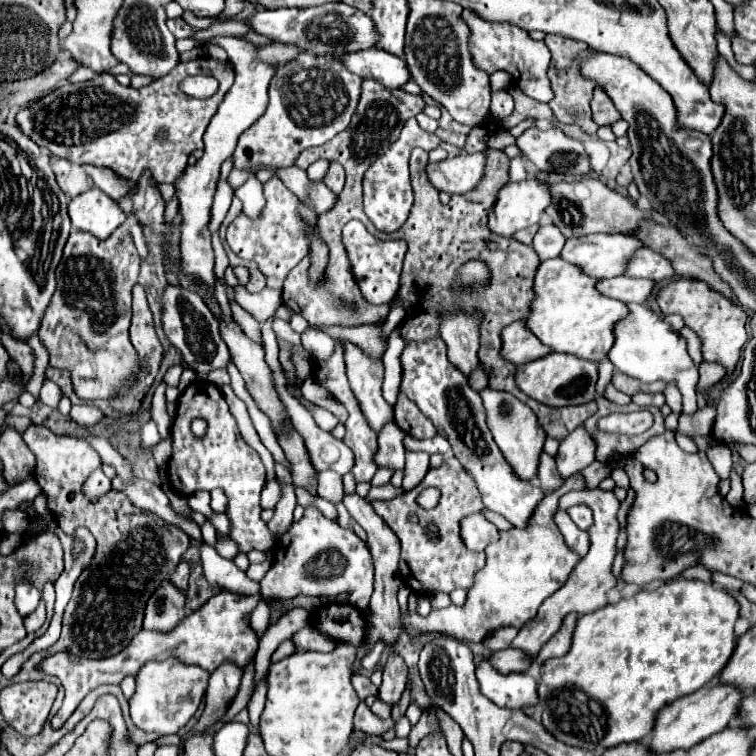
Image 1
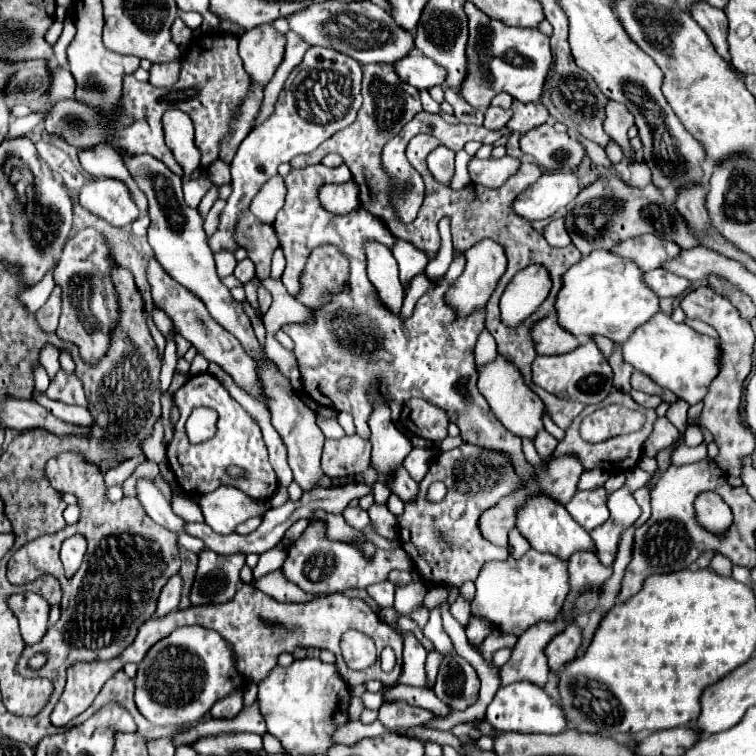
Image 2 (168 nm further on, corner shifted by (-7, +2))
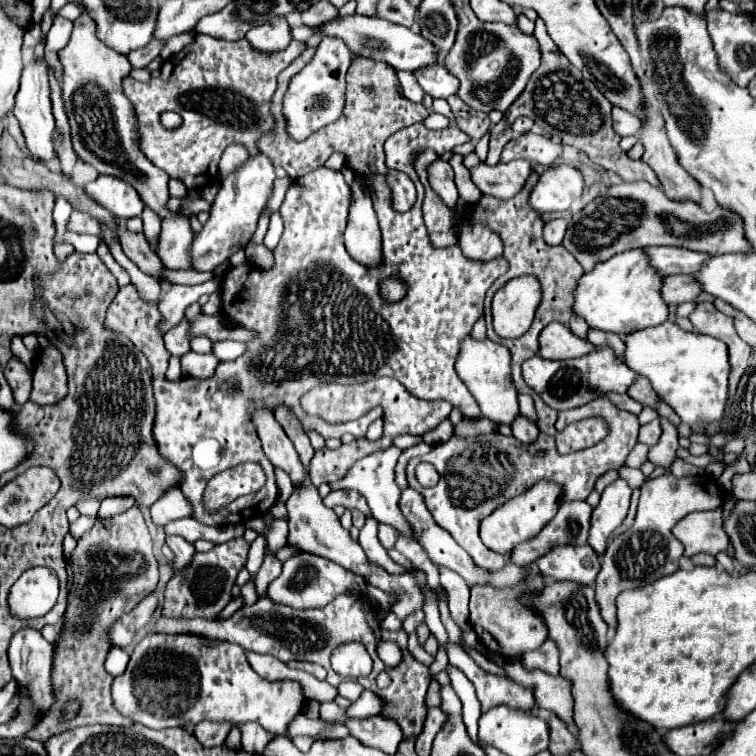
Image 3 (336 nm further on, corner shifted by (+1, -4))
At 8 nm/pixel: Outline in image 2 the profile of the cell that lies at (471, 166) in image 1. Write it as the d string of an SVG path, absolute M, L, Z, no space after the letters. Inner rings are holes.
M472 158L470 160L470 176L474 184L482 184L488 188L500 188L500 184L504 184L504 180L508 180L508 176L514 176L520 168L520 160L518 158L486 158L486 160L478 160Z

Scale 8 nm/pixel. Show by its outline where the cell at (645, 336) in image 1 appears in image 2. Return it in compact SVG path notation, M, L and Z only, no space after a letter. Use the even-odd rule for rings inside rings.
M662 312L636 328L634 334L622 344L622 350L626 362L630 362L636 370L644 372L656 384L668 388L688 404L698 404L706 396L710 382L718 376L720 370L718 340L700 334L686 324L678 324Z

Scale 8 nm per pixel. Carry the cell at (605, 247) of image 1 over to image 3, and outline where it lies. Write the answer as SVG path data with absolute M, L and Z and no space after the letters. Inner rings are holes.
M648 246L642 250L644 250L650 266L662 276L696 274L696 270L700 270L700 264L710 258L708 254L672 248L672 246Z

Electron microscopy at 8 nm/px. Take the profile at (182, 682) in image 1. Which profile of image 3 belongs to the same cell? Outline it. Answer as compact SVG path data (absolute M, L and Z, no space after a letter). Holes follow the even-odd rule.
M146 634L136 644L126 672L114 678L112 700L116 710L120 710L120 714L152 730L180 726L180 718L192 724L210 718L216 722L228 720L232 724L258 722L266 732L274 736L286 736L288 726L292 724L298 712L304 712L304 704L306 704L304 690L298 682L290 682L290 680L268 682L260 678L252 670L252 666L248 666L242 646L230 642L212 642L192 634Z

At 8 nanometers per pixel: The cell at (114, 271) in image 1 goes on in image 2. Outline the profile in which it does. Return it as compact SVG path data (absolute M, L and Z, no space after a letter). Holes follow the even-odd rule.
M84 228L68 240L54 270L54 280L62 286L62 316L56 334L62 340L74 342L86 362L96 362L106 354L110 332L114 330L120 314L116 290L110 282L108 256L110 250L102 234L92 228Z

